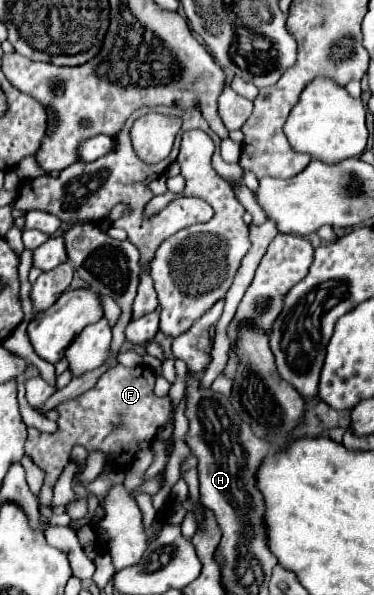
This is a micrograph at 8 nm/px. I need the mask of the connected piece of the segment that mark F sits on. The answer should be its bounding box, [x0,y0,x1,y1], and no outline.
[26,363,172,505]

